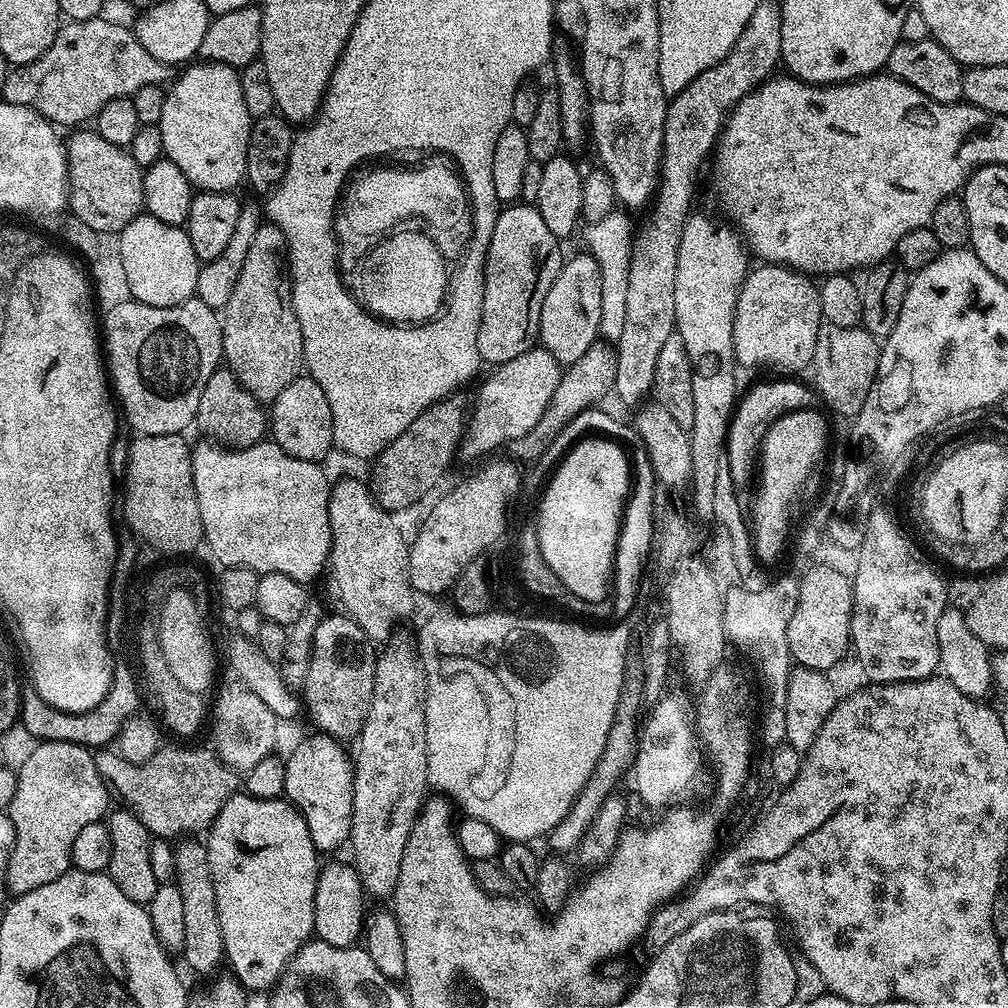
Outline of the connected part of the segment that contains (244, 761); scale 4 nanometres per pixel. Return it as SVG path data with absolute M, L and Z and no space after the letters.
M239 682L231 683L219 692L214 710L210 712L213 745L216 754L227 767L235 772L245 772L275 751L280 724L262 698Z

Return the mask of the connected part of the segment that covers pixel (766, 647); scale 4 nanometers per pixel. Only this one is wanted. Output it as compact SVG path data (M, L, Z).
M780 580L769 583L768 588L763 591L751 591L743 586L727 589L724 592L724 634L729 645L732 644L744 656L749 656L756 663L756 668L760 671L760 676L764 679L764 684L768 687L768 700L772 705L768 708L768 713L764 716L764 740L768 746L783 744L786 741L786 712L784 703L786 702L786 690L788 689L788 678L792 675L794 661L790 654L788 645L788 627L790 618L794 614L794 606L798 598L799 583L793 580Z

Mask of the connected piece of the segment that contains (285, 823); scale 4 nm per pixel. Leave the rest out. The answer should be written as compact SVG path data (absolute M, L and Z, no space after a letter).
M233 794L228 801L218 810L211 827L206 832L206 843L208 845L208 857L210 858L210 874L214 886L214 898L218 904L218 926L222 926L222 942L224 943L224 954L226 964L229 964L231 975L235 976L245 990L253 993L260 992L263 988L269 989L281 972L287 966L290 958L300 949L303 944L313 939L314 936L314 890L318 882L322 864L318 859L318 853L314 842L310 838L310 830L302 815L287 799L281 798L271 800L270 798L256 798L247 794Z

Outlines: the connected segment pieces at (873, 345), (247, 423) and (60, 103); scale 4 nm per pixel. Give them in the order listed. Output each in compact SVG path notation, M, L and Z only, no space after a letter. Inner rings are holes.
M821 323L810 372L816 375L815 391L829 413L833 414L839 409L844 415L847 412L851 412L854 417L859 414L878 374L881 347L881 341L863 326L851 328Z
M221 366L206 382L202 398L198 402L195 427L204 428L205 437L211 438L217 445L229 450L249 448L265 439L270 428L270 420L262 409L261 401L255 400L238 382L238 378L227 366Z
M99 18L69 20L39 58L9 71L2 85L2 100L5 104L32 108L56 126L84 126L95 121L106 102L123 96L131 98L142 86L163 85L173 76L173 69L149 54L132 28L114 26Z

